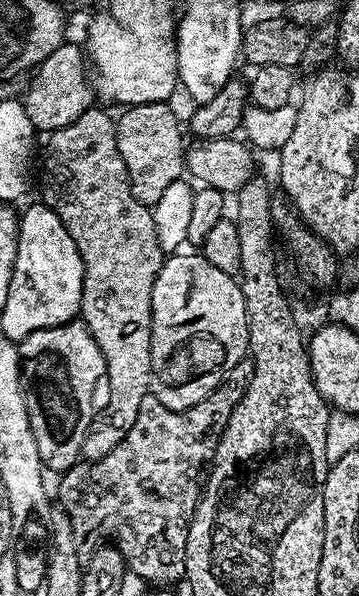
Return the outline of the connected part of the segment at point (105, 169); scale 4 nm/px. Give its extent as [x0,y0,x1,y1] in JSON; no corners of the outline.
[40,107,163,461]

